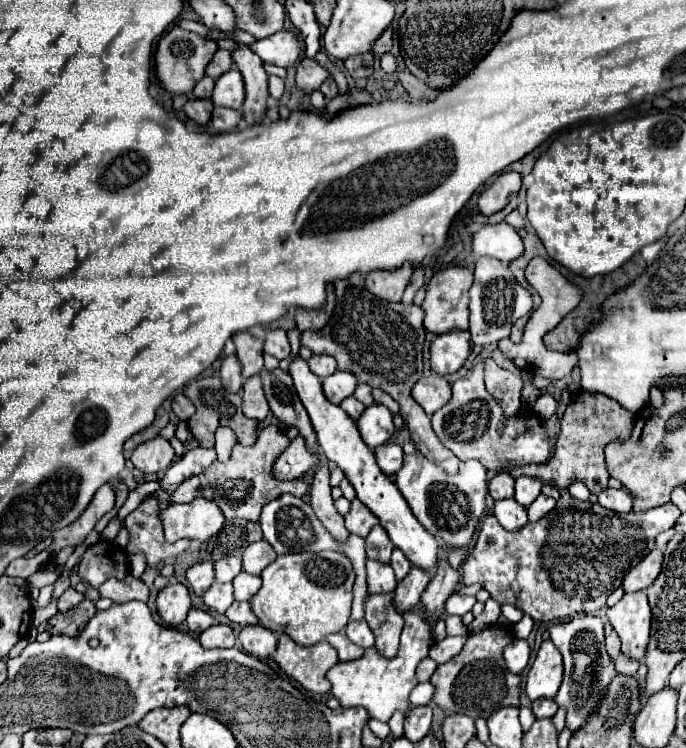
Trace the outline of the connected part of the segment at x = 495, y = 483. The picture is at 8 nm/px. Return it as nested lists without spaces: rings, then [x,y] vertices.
[[[504,470],[496,472],[492,476],[492,480],[488,482],[488,492],[490,492],[490,496],[494,500],[512,498],[514,496],[514,478],[508,472],[504,472]]]

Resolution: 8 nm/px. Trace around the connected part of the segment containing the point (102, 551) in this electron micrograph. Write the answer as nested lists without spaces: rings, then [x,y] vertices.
[[[94,544],[90,546],[78,566],[80,578],[98,588],[102,582],[108,578],[124,578],[128,574],[128,564],[126,564],[126,554],[110,544]]]

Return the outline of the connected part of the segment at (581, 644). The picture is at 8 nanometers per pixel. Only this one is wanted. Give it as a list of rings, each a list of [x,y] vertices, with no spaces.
[[[584,614],[564,624],[552,624],[548,632],[550,632],[550,640],[564,656],[564,682],[554,702],[566,708],[568,712],[566,724],[572,728],[572,732],[576,732],[586,722],[586,716],[594,712],[598,704],[598,696],[606,688],[606,682],[610,682],[616,676],[614,662],[608,658],[604,648],[604,622],[600,616]]]

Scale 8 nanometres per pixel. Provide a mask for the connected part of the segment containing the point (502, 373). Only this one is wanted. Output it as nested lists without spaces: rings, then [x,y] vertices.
[[[488,358],[484,362],[484,380],[486,390],[502,400],[502,410],[508,414],[516,414],[520,408],[520,390],[524,384],[522,378],[510,370],[500,368],[492,358]]]

